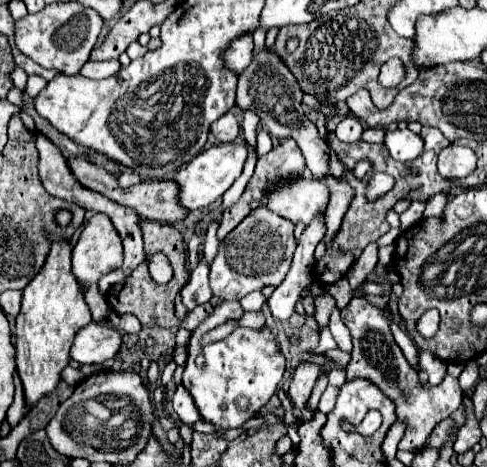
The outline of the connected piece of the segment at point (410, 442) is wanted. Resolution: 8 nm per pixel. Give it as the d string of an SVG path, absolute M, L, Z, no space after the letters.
M362 294L354 296L352 302L342 310L342 320L346 322L348 330L352 332L352 366L346 368L346 378L364 378L372 380L392 402L396 404L396 418L406 422L406 432L398 444L400 450L420 450L434 426L442 420L446 420L458 406L462 398L460 384L456 378L446 376L442 384L430 386L430 384L420 384L418 374L410 364L406 362L402 350L392 338L390 324L386 320L386 308L378 308L370 304Z

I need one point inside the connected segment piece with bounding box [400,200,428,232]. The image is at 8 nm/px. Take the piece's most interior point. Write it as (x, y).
(413, 215)

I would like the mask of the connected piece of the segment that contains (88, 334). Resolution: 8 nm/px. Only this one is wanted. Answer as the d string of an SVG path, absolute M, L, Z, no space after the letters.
M90 322L76 334L70 358L78 364L102 364L118 354L122 346L120 334L116 330L110 330L108 326Z

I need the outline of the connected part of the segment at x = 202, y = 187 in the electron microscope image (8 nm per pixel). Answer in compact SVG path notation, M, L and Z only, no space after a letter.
M218 144L208 150L202 150L192 162L182 166L172 178L180 190L180 206L184 206L186 210L198 210L210 206L242 174L244 162L246 162L246 148L238 144Z

